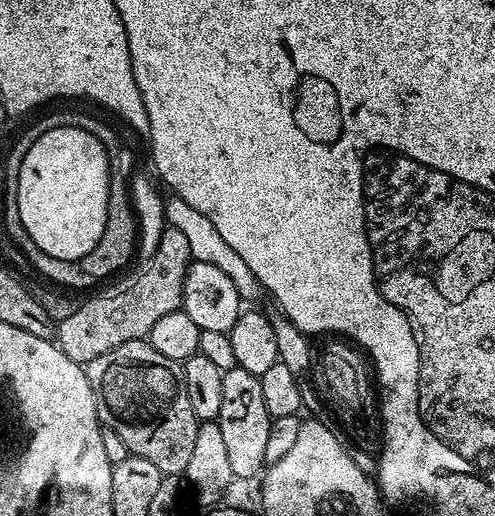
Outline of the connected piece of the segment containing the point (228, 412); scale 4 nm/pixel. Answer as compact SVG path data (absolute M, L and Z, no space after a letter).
M237 366L222 372L224 398L216 422L224 436L228 452L228 465L232 465L235 480L261 476L266 458L264 448L268 445L268 429L272 422L268 409L264 409L264 393L260 393L259 376L248 373L248 369Z

